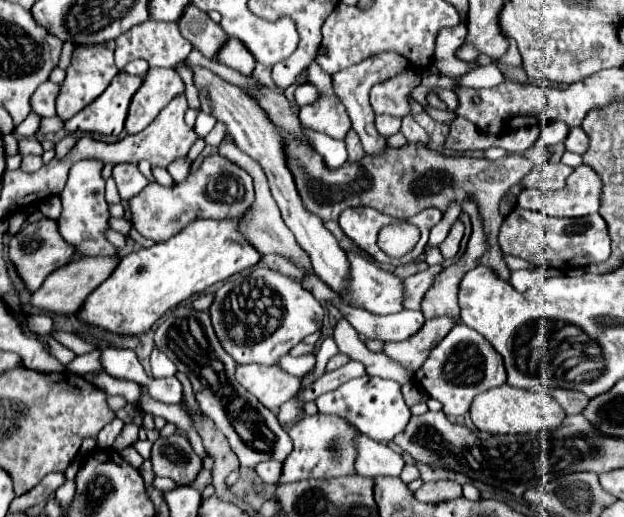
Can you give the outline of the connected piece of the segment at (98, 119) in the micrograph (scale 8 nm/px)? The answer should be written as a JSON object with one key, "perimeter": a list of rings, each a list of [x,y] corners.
{"perimeter":[[[118,73],[96,101],[66,121],[66,131],[92,131],[118,137],[124,129],[128,105],[142,85],[142,79],[142,75]]]}

